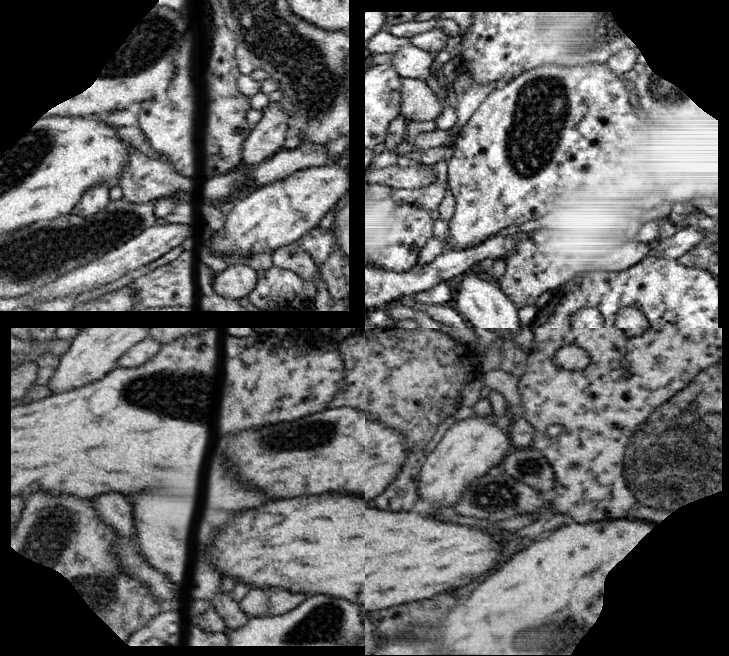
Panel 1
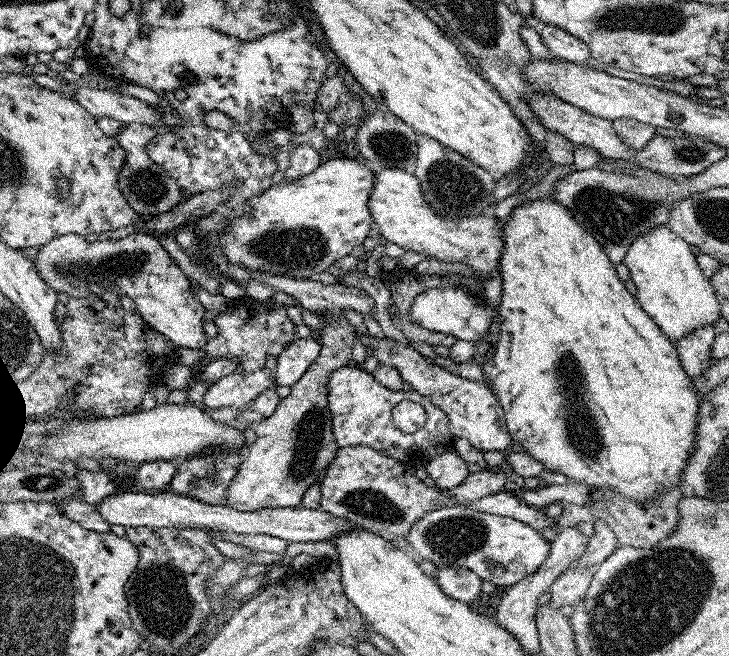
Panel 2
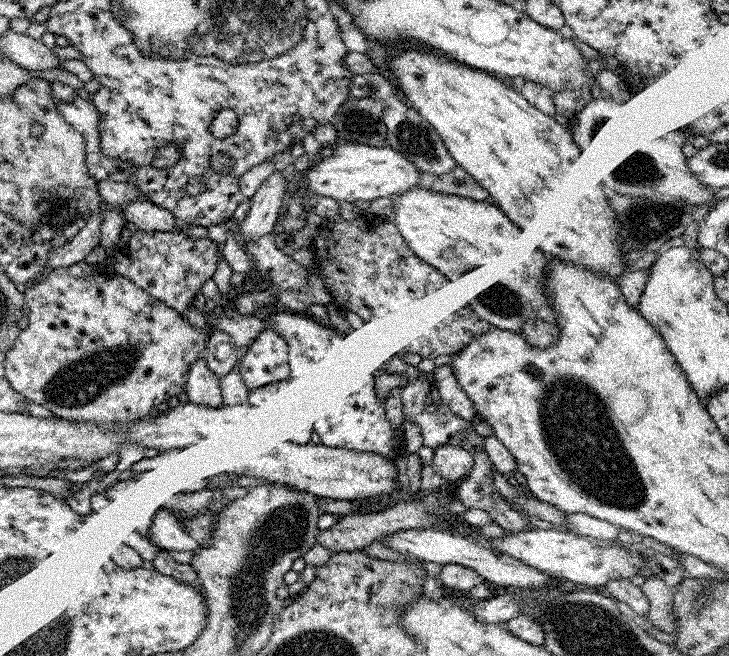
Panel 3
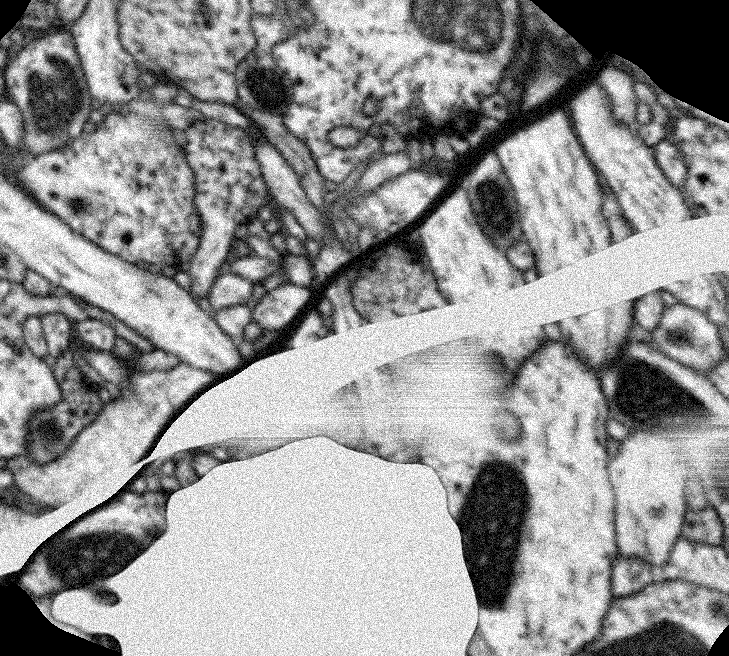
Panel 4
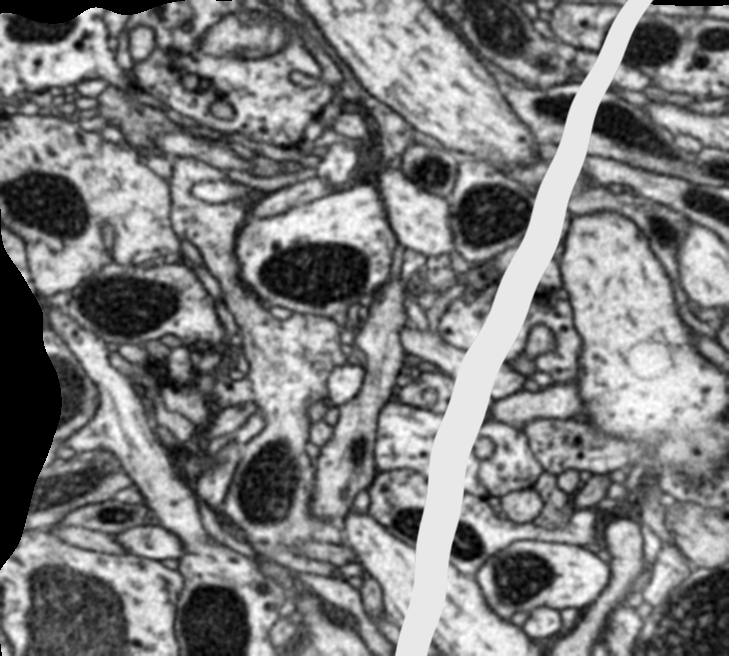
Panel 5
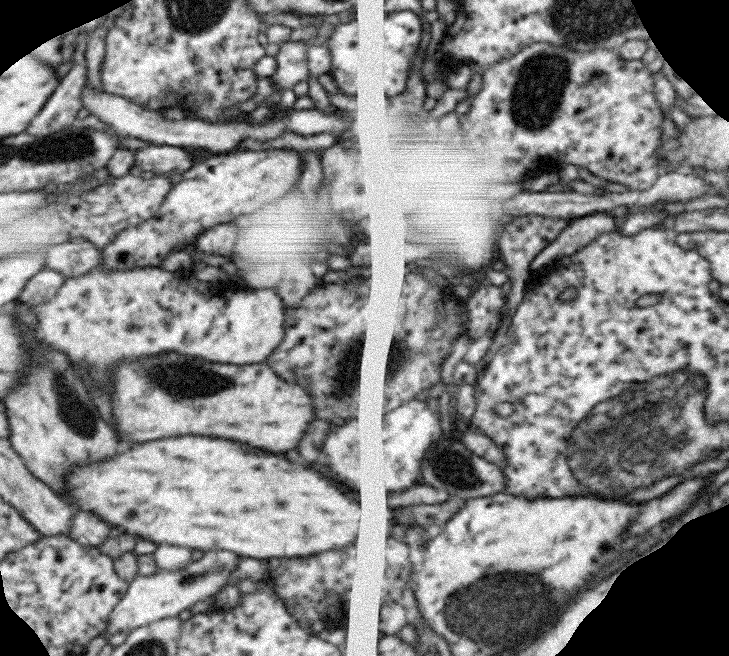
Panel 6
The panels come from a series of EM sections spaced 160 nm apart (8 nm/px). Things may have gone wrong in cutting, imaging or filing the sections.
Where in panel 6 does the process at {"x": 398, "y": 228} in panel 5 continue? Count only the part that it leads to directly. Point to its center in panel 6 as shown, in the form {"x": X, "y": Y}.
{"x": 167, "y": 395}

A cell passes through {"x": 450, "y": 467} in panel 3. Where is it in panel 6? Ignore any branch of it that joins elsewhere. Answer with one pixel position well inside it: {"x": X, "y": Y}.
{"x": 221, "y": 239}

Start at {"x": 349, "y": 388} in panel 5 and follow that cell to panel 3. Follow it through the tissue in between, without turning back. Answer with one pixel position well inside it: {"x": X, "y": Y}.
{"x": 265, "y": 361}

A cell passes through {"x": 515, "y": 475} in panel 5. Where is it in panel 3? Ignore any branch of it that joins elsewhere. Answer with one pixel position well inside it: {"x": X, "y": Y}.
{"x": 346, "y": 414}

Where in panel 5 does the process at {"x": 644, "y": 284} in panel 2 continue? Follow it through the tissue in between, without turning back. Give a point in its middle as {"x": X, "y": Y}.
{"x": 711, "y": 274}

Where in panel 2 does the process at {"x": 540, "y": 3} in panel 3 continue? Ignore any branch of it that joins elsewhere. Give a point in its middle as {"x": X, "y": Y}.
{"x": 564, "y": 45}

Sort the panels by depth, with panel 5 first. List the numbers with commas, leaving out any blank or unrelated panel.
5, 2, 4, 3, 1, 6

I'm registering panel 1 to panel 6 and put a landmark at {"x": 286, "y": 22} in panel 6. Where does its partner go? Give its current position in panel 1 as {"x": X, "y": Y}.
{"x": 273, "y": 59}

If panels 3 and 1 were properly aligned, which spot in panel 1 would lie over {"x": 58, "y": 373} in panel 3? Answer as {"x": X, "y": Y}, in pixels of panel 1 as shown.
{"x": 567, "y": 94}

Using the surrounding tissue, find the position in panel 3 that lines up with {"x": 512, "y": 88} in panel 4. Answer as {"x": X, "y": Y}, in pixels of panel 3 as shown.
{"x": 338, "y": 43}

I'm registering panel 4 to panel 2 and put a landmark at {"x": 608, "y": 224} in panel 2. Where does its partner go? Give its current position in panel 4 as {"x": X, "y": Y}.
{"x": 627, "y": 392}

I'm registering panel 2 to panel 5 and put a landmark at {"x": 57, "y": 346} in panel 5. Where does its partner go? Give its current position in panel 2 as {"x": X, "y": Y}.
{"x": 8, "y": 308}

